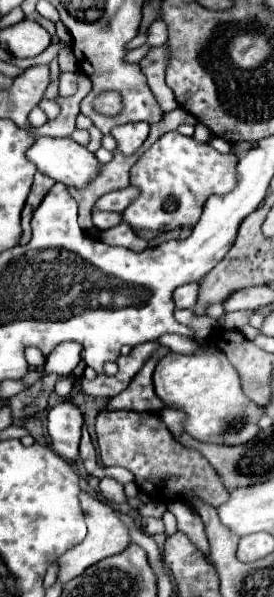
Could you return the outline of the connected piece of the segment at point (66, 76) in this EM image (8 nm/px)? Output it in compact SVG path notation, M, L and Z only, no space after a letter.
M61 73L59 75L59 95L67 97L77 91L77 79L75 73Z

